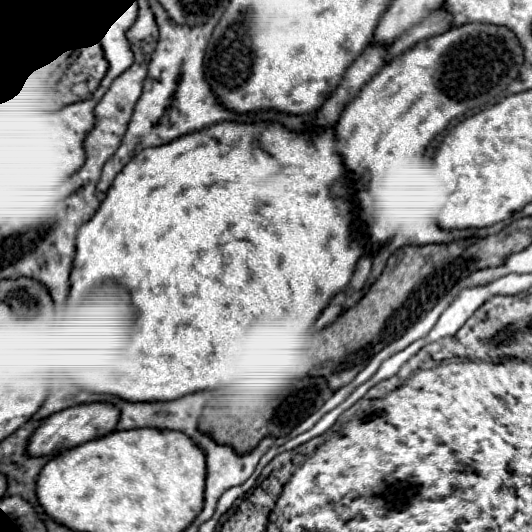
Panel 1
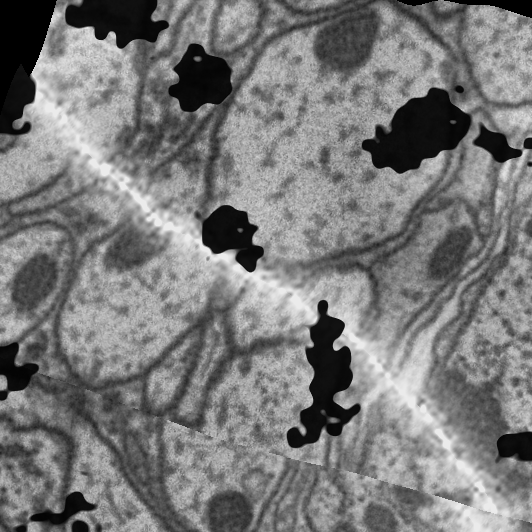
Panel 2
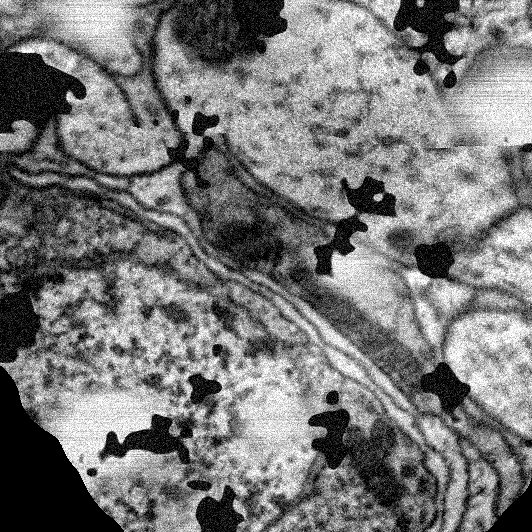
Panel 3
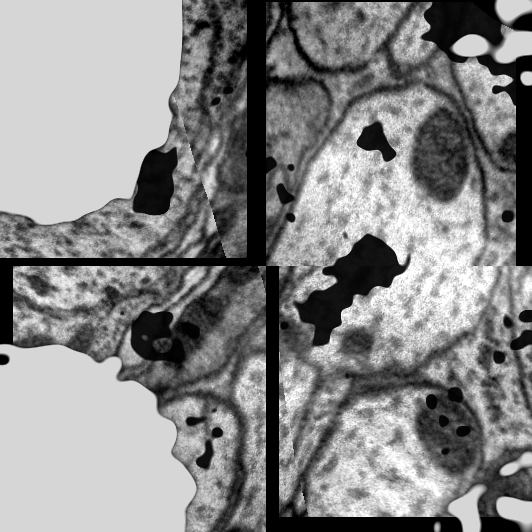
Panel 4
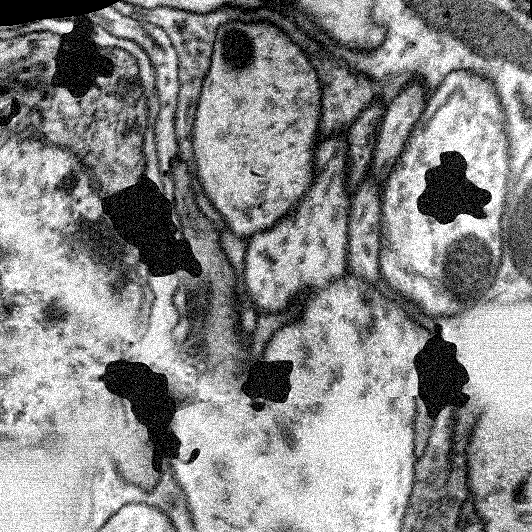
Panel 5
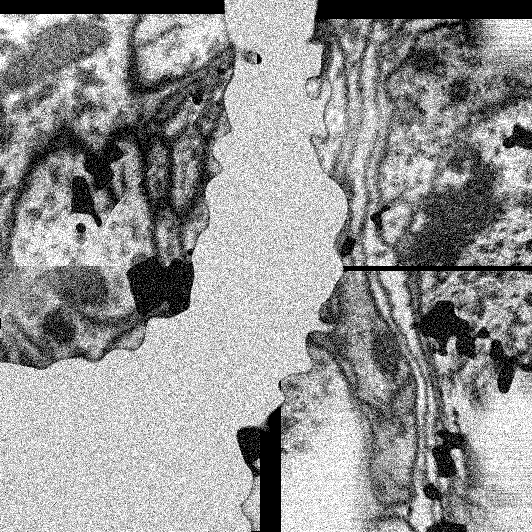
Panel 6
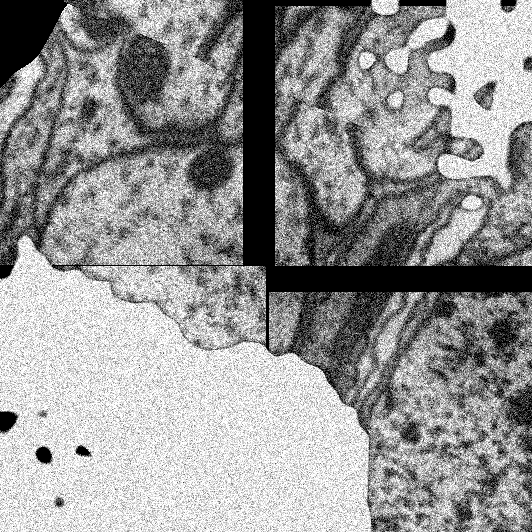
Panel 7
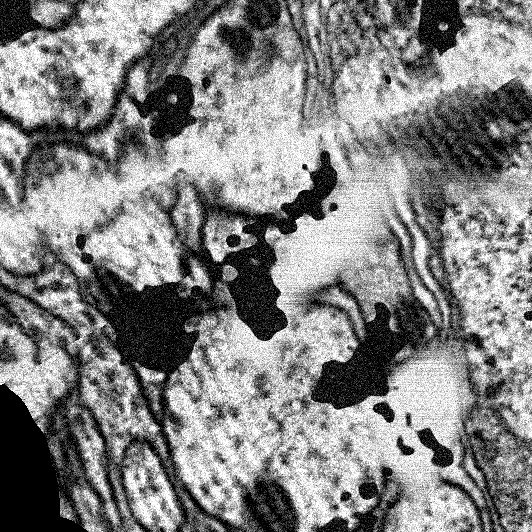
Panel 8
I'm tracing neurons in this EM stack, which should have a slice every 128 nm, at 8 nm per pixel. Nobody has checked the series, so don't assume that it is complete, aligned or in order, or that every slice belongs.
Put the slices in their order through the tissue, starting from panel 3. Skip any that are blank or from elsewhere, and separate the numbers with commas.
3, 1, 4, 7, 5, 6, 2, 8

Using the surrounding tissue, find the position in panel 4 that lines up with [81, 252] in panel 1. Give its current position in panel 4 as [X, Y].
[475, 223]

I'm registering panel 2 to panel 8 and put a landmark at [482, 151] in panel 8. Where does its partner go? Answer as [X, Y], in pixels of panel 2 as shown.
[493, 416]

